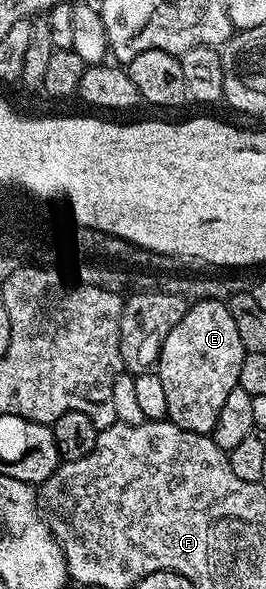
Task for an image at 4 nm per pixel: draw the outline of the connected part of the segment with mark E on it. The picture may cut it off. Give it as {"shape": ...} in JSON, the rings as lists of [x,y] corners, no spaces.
{"shape":[[[220,299],[190,302],[183,321],[167,333],[155,368],[167,396],[168,422],[191,433],[209,435],[213,432],[227,393],[238,387],[239,369],[243,369],[246,354],[228,302]]]}

